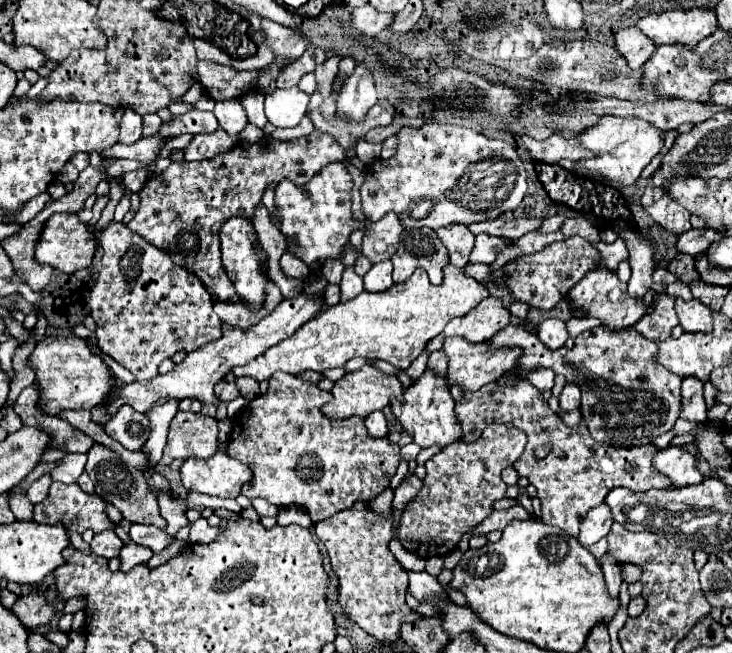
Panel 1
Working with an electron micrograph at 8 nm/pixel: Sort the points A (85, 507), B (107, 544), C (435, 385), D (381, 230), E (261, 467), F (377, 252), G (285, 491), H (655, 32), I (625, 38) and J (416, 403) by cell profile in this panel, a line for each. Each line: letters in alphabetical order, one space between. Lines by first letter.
A
B
C J
D F
E G
H
I

